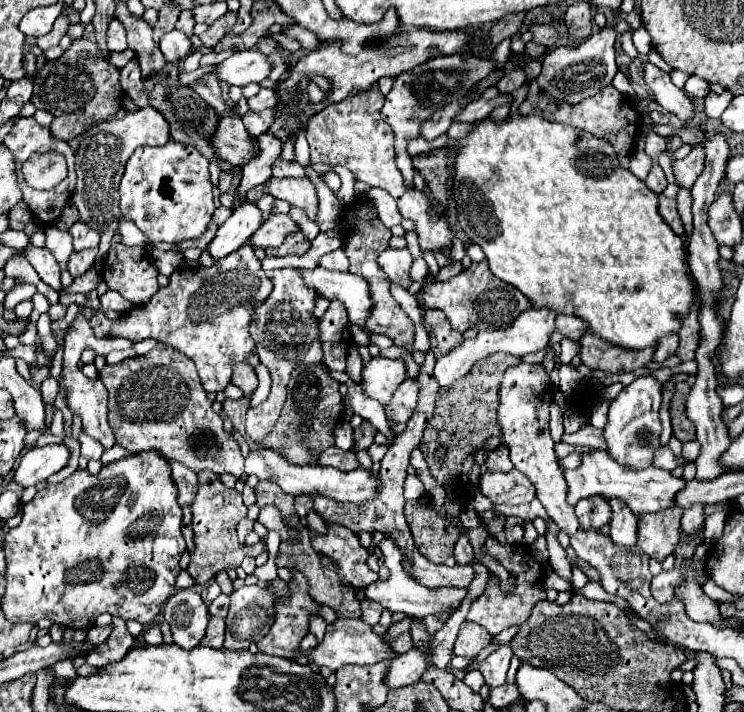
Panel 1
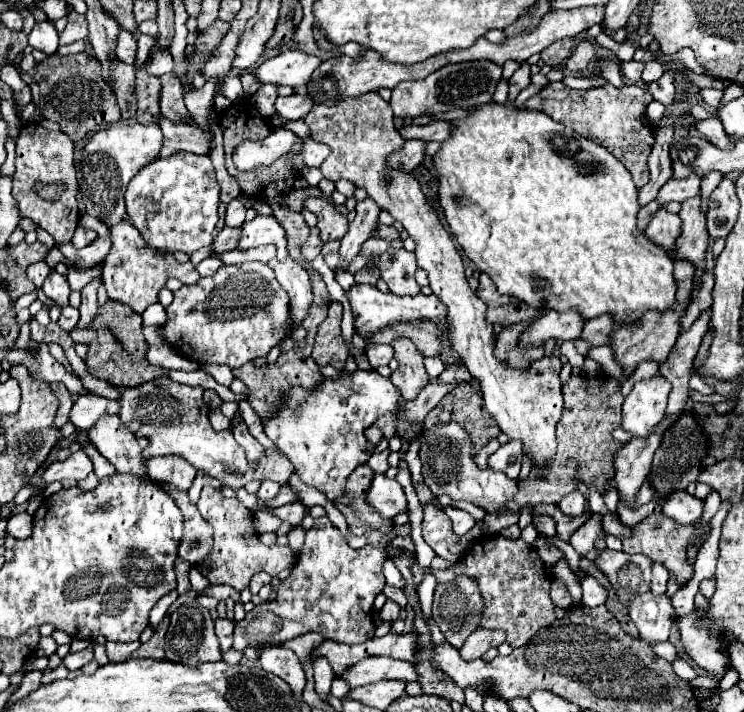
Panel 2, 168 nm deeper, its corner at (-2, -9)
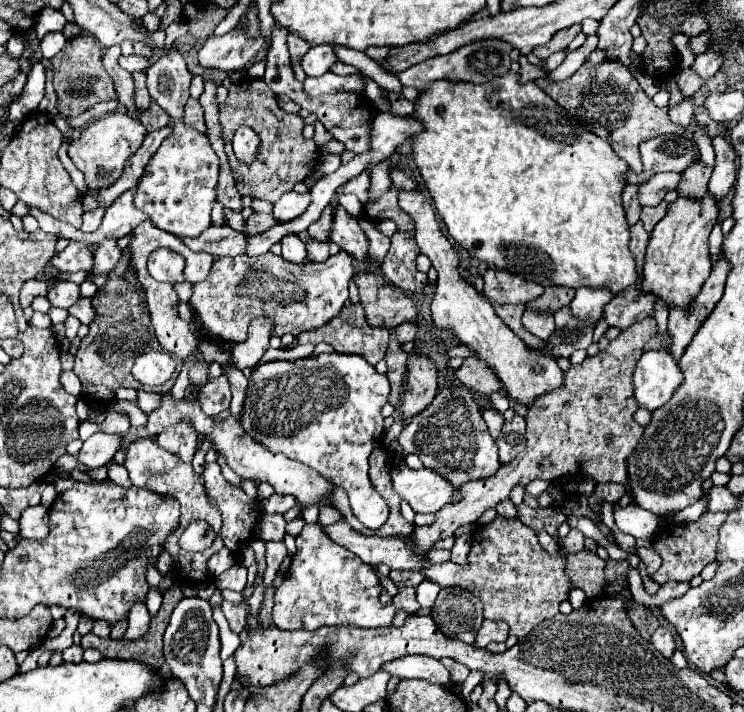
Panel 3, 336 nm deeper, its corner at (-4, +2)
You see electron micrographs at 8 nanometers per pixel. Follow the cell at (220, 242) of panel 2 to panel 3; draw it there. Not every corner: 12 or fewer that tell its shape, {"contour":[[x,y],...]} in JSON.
{"contour":[[251,214],[249,234],[269,230],[277,222],[271,214]]}

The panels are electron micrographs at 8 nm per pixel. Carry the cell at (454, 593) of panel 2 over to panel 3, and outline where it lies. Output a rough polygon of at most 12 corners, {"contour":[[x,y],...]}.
{"contour":[[443,588],[431,618],[439,630],[475,644],[483,604]]}

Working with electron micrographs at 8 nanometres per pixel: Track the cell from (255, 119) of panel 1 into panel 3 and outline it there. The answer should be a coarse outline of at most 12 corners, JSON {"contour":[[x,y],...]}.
{"contour":[[316,121],[313,140],[318,147],[328,143],[332,136]]}

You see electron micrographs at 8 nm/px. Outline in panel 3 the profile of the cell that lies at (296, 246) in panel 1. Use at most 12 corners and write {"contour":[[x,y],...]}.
{"contour":[[337,200],[323,210],[309,226],[309,238],[329,242]]}

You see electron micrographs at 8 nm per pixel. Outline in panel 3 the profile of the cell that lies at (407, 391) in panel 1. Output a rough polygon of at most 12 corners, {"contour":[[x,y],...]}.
{"contour":[[467,358],[451,380],[477,394],[503,392],[497,374],[479,358]]}

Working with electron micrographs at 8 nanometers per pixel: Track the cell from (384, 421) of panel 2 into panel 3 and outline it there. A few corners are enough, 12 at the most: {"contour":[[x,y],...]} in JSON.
{"contour":[[395,330],[387,348],[389,402],[399,404],[407,352]]}

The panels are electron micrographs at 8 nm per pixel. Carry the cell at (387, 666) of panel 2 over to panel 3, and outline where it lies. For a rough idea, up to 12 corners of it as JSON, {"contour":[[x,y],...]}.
{"contour":[[403,656],[383,670],[399,678],[453,684],[431,656]]}

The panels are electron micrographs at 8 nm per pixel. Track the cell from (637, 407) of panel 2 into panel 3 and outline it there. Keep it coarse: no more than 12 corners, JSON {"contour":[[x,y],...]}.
{"contour":[[667,348],[647,350],[637,362],[635,398],[661,408],[683,384]]}

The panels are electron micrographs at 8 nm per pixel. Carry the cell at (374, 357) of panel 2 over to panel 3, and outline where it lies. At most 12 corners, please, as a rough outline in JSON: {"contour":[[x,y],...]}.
{"contour":[[405,322],[397,326],[401,342],[417,338],[417,322]]}

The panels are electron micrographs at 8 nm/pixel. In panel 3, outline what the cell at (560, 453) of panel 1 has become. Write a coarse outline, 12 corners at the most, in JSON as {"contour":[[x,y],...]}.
{"contour":[[725,512],[665,526],[657,584],[689,582],[715,562]]}

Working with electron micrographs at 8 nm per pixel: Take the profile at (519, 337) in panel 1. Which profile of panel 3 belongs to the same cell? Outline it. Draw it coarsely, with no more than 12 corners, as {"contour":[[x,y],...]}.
{"contour":[[579,288],[573,316],[599,320],[615,298],[609,288]]}

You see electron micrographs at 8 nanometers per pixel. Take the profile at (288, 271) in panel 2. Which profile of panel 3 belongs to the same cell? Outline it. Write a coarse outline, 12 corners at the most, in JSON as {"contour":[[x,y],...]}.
{"contour":[[289,234],[281,240],[283,258],[305,260],[305,238]]}

